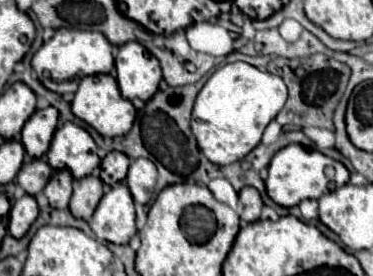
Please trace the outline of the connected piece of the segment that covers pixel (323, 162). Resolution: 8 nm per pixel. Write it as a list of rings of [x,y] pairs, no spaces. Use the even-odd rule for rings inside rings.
[[[290,144],[290,146],[282,148],[280,152],[276,152],[276,156],[272,158],[272,162],[268,166],[266,190],[268,190],[268,196],[276,204],[292,208],[306,198],[320,198],[322,194],[330,192],[330,182],[334,182],[338,188],[344,186],[348,182],[348,178],[350,178],[348,168],[344,164],[340,164],[338,160],[332,160],[332,158],[324,156],[322,152],[304,148],[300,144]]]

